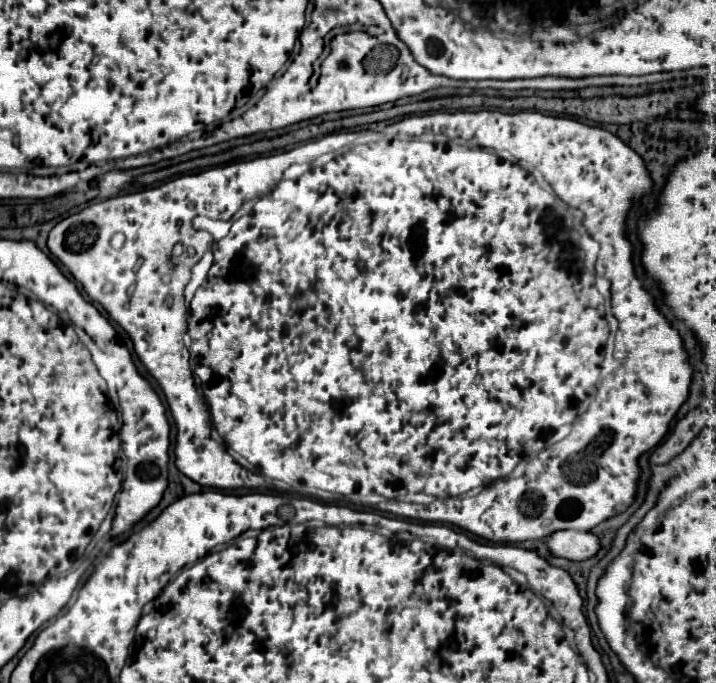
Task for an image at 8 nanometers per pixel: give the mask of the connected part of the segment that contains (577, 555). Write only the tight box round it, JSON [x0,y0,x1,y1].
[546,530,600,562]

